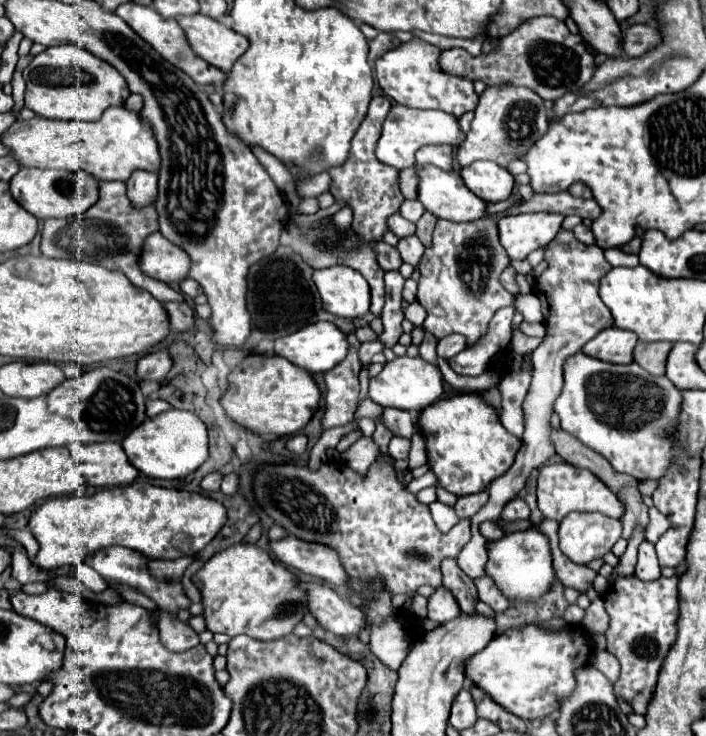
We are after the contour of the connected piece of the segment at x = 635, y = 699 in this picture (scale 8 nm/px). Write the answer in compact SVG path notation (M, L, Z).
M617 576L607 594L603 596L605 608L609 612L607 652L611 652L621 664L621 676L615 682L615 696L627 700L627 704L637 714L645 714L651 700L653 688L657 684L657 672L665 652L669 652L675 640L675 620L677 620L677 578L657 578L653 582L643 582L633 576Z

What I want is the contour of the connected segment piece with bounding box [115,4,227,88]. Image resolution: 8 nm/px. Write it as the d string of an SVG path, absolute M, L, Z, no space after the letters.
M123 4L115 10L115 14L119 18L123 18L145 42L149 42L167 62L171 62L173 66L177 66L179 70L187 72L197 84L213 84L215 88L221 88L227 80L227 74L221 72L219 68L211 68L211 64L207 64L189 44L189 40L185 38L185 32L179 28L179 24L175 20L165 20L161 18L155 8L151 6L139 6L139 4Z

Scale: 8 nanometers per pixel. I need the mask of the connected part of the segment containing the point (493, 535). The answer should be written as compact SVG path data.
M483 522L483 524L479 524L479 532L481 532L481 536L485 538L485 540L499 540L505 532L499 528L499 526L495 526L493 522Z

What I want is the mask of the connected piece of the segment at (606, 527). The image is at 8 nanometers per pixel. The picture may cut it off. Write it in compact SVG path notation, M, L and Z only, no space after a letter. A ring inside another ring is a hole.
M569 512L559 524L559 548L577 564L603 558L621 538L621 522L601 514Z

